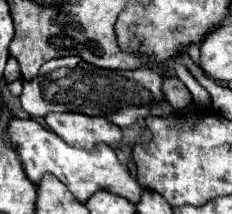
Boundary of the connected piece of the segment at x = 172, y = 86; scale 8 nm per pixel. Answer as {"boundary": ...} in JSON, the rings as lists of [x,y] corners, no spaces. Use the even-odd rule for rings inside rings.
{"boundary":[[[166,77],[164,79],[164,95],[168,101],[172,101],[172,107],[188,107],[192,103],[190,91],[184,87],[184,83],[178,77]]]}

